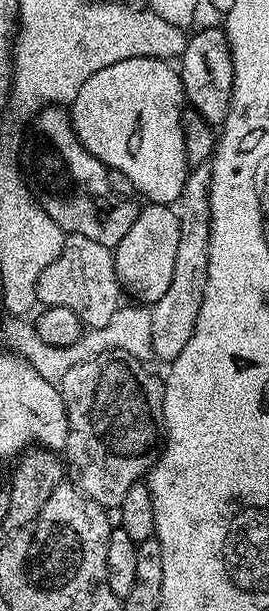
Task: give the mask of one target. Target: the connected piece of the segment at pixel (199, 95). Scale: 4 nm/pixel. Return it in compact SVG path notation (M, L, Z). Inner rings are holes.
M222 26L203 27L196 35L192 34L185 45L185 53L178 60L177 70L183 86L184 100L209 121L213 128L222 128L229 117L233 97L233 57L227 40L227 32Z

